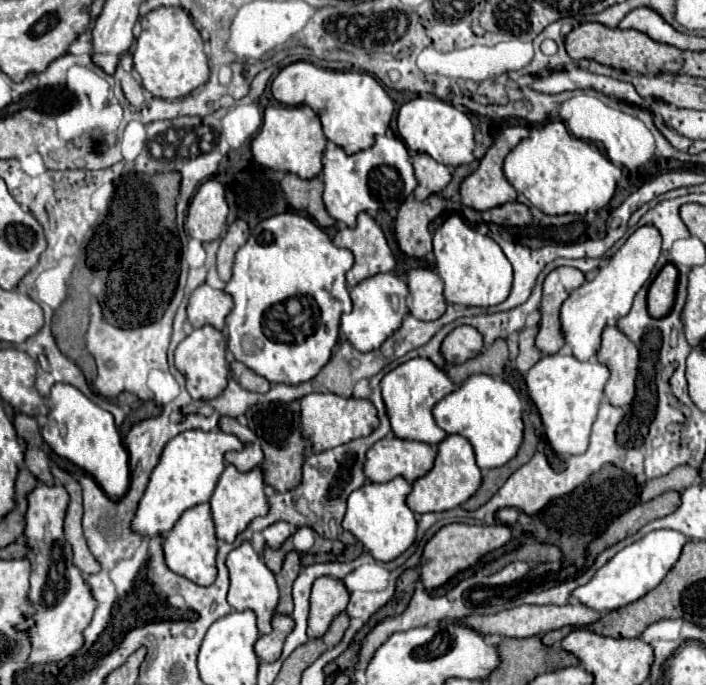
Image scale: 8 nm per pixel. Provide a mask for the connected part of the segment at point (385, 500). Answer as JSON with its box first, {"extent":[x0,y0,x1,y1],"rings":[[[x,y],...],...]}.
{"extent":[342,478,416,562],"rings":[[[392,478],[384,484],[366,482],[362,488],[354,490],[346,500],[346,514],[342,528],[352,532],[354,538],[364,544],[364,548],[380,562],[390,562],[404,554],[416,540],[416,518],[414,512],[406,506],[406,496],[412,486],[404,478]]]}

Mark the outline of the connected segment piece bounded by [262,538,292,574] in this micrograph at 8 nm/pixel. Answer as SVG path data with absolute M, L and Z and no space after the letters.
M288 538L288 540L278 548L278 550L266 546L264 552L262 552L262 558L264 558L266 566L268 566L274 574L278 574L280 568L282 568L282 560L284 560L284 556L286 556L290 550L292 550L292 538Z

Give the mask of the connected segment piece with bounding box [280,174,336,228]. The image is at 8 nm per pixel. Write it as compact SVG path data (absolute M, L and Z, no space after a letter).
M286 174L284 180L280 182L284 194L286 194L286 200L292 208L300 210L300 212L306 212L310 218L314 218L322 228L330 228L336 224L336 220L328 214L324 202L322 202L322 180L316 176L316 178L310 178L310 180L304 180L296 174Z

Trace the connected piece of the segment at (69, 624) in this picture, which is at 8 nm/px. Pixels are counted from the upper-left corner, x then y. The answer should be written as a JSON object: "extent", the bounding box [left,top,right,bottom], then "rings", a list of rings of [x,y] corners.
{"extent":[20,484,94,664],"rings":[[[40,484],[28,494],[28,510],[24,514],[26,546],[32,552],[32,572],[28,600],[34,606],[32,626],[20,630],[30,644],[28,664],[50,664],[72,656],[82,646],[82,630],[90,624],[94,612],[94,598],[80,570],[72,564],[72,548],[64,542],[64,514],[68,508],[68,492],[64,486]]]}

